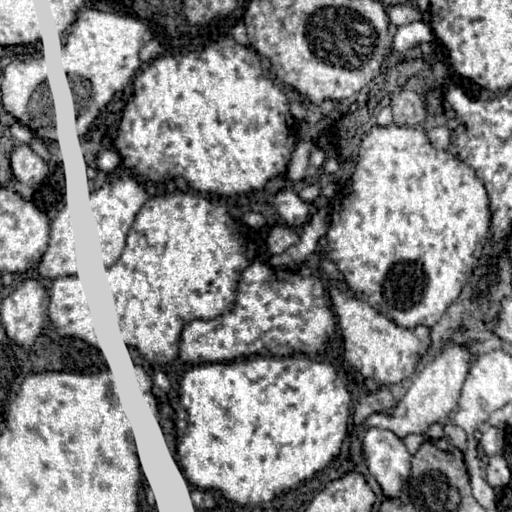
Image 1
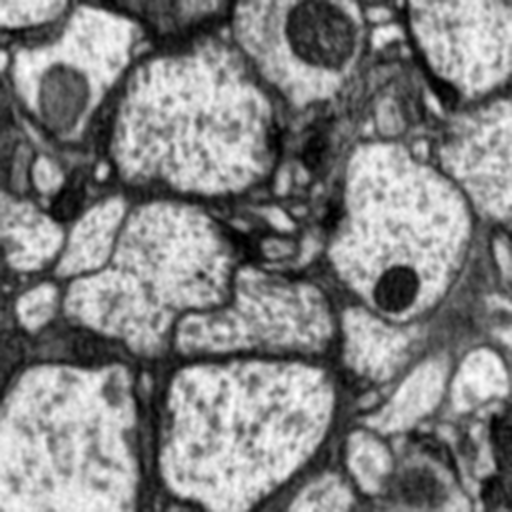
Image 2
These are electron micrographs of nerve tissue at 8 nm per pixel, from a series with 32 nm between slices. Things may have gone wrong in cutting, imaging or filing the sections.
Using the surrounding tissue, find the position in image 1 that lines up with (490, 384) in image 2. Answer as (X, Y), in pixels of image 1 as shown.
(503, 390)

